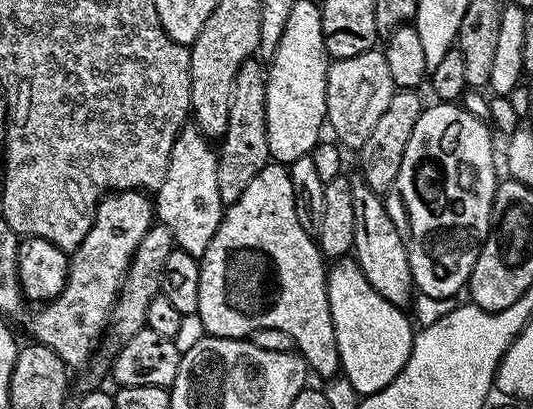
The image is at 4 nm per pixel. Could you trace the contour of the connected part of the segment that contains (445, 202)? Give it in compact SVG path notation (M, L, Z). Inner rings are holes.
M435 101L432 104L432 107L431 104L424 106L421 117L417 117L417 125L413 125L409 145L405 145L405 157L401 157L401 173L397 173L393 193L386 196L385 202L407 250L414 290L434 299L449 299L468 286L473 265L491 232L497 156L491 147L492 132L484 120L454 102Z

